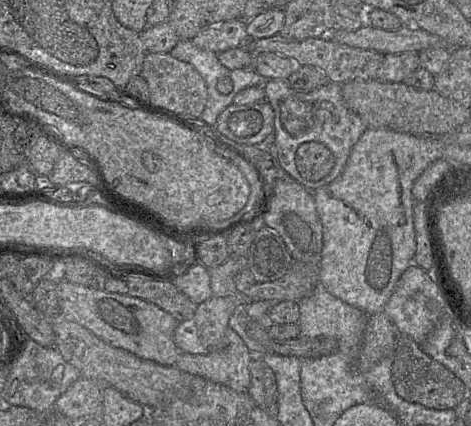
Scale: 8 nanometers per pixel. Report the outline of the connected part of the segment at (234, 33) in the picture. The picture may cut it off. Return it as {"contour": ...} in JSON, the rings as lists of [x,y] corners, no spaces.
{"contour":[[[235,19],[207,27],[190,41],[200,49],[221,53],[245,46],[249,37],[246,22],[242,19]]]}

